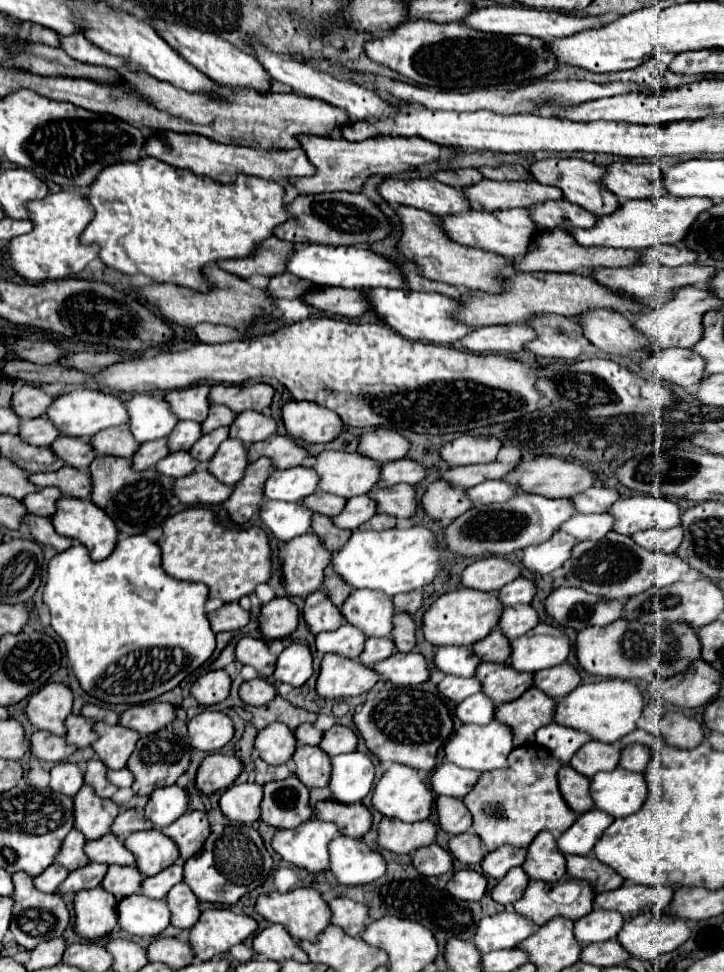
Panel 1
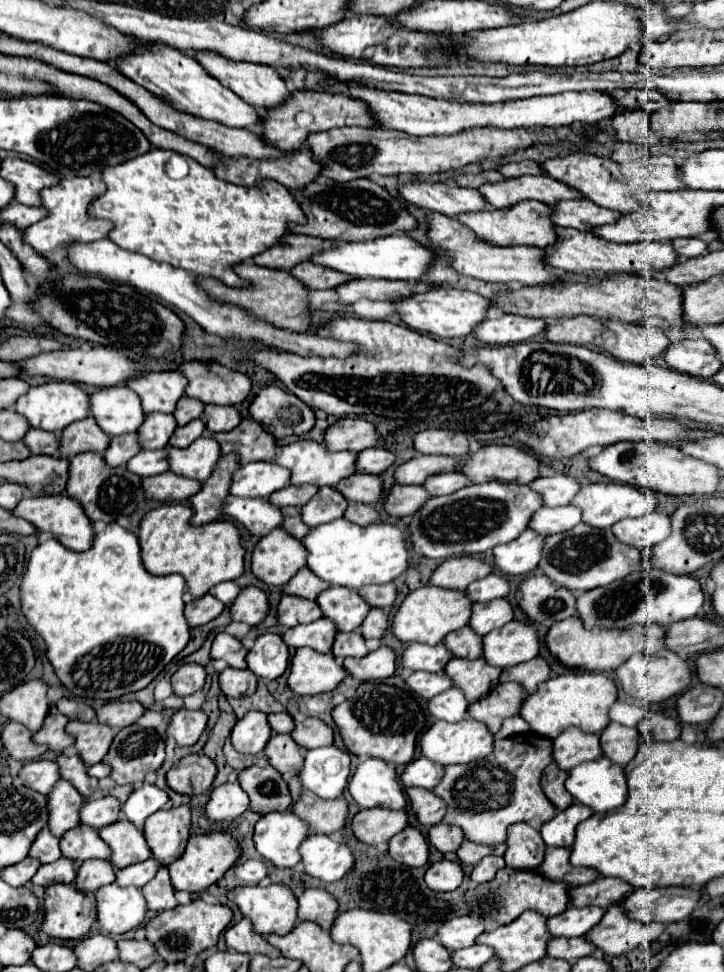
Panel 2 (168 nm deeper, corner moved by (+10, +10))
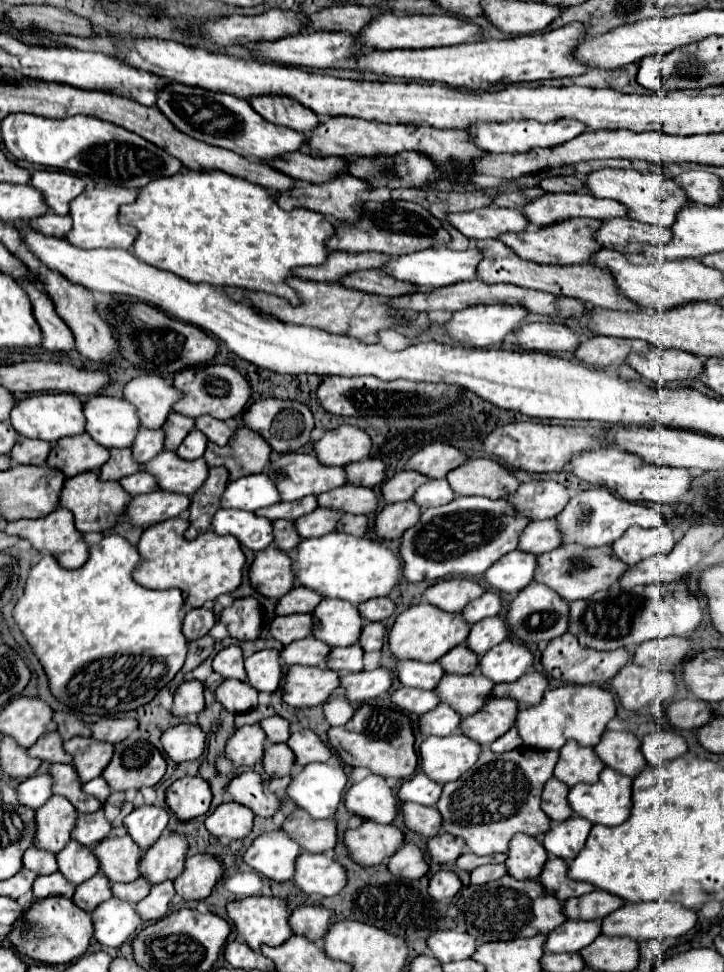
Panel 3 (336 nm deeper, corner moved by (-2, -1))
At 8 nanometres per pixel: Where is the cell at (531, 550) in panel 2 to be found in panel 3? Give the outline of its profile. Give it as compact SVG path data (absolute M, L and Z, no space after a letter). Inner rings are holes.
M510 551L484 573L484 579L496 591L518 593L532 581L534 569L536 569L536 555Z

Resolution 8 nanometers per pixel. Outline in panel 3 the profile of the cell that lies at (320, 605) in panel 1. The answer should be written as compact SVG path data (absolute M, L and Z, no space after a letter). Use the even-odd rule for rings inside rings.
M308 613L304 615L288 615L288 617L274 617L270 623L270 633L276 641L282 645L288 645L292 641L304 639L310 635L312 619Z

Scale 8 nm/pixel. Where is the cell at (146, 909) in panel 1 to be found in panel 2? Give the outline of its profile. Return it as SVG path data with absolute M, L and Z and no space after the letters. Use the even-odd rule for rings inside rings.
M108 884L100 890L96 890L96 900L98 900L98 926L106 934L124 934L130 930L136 930L146 922L146 900L136 886L122 888L118 884Z

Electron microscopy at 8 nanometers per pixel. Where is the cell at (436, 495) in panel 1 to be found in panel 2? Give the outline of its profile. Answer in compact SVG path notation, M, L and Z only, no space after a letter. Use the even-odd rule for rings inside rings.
M396 484L390 492L390 496L384 502L384 508L390 516L412 516L414 512L418 512L428 500L432 498L432 494L426 490L426 486L402 486Z

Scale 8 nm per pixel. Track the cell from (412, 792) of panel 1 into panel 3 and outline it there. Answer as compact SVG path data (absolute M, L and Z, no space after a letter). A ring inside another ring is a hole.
M368 775L360 783L354 783L344 795L344 805L350 813L354 813L362 819L368 819L368 821L376 821L376 823L392 823L392 819L398 813L396 797L392 795L392 789L386 783L386 779L380 775Z

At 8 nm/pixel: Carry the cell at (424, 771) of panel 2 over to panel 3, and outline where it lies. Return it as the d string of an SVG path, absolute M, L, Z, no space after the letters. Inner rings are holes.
M416 773L408 781L402 783L398 797L400 801L412 801L420 805L436 805L442 793L442 785L434 783L432 779L426 779L426 775Z

